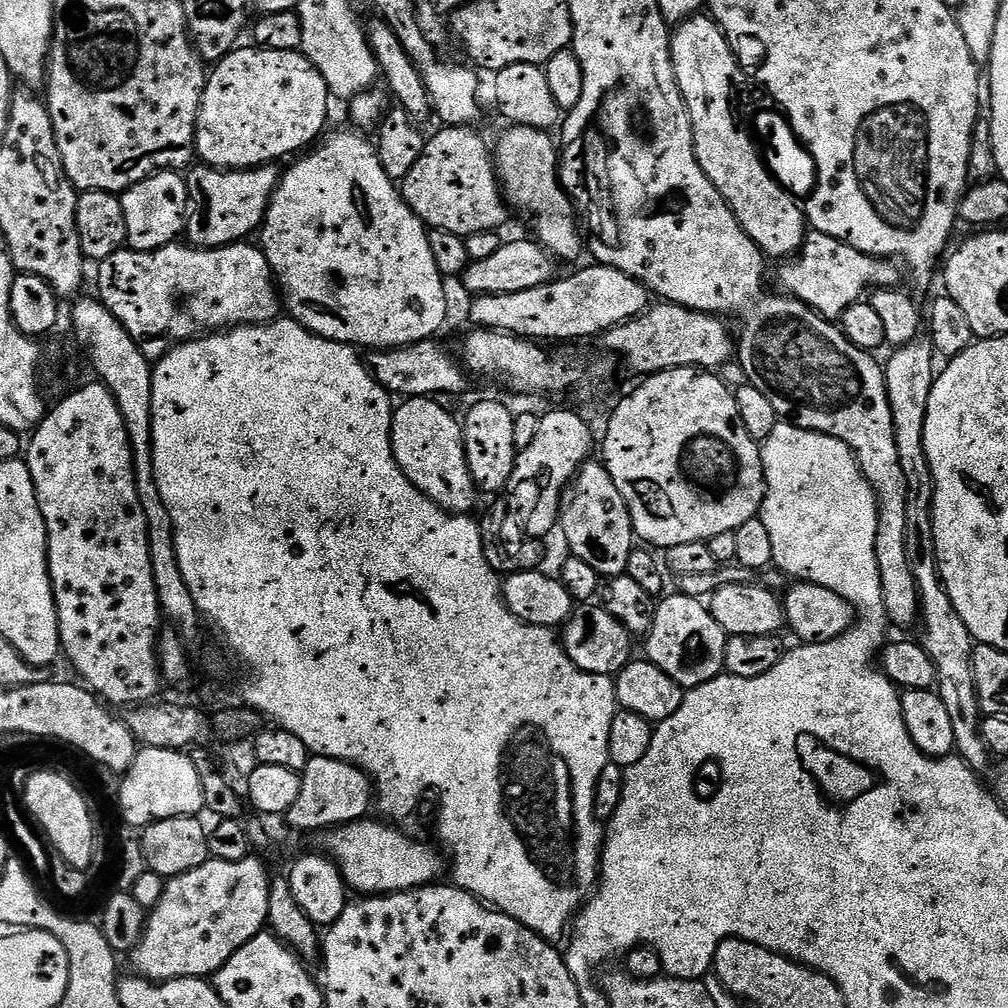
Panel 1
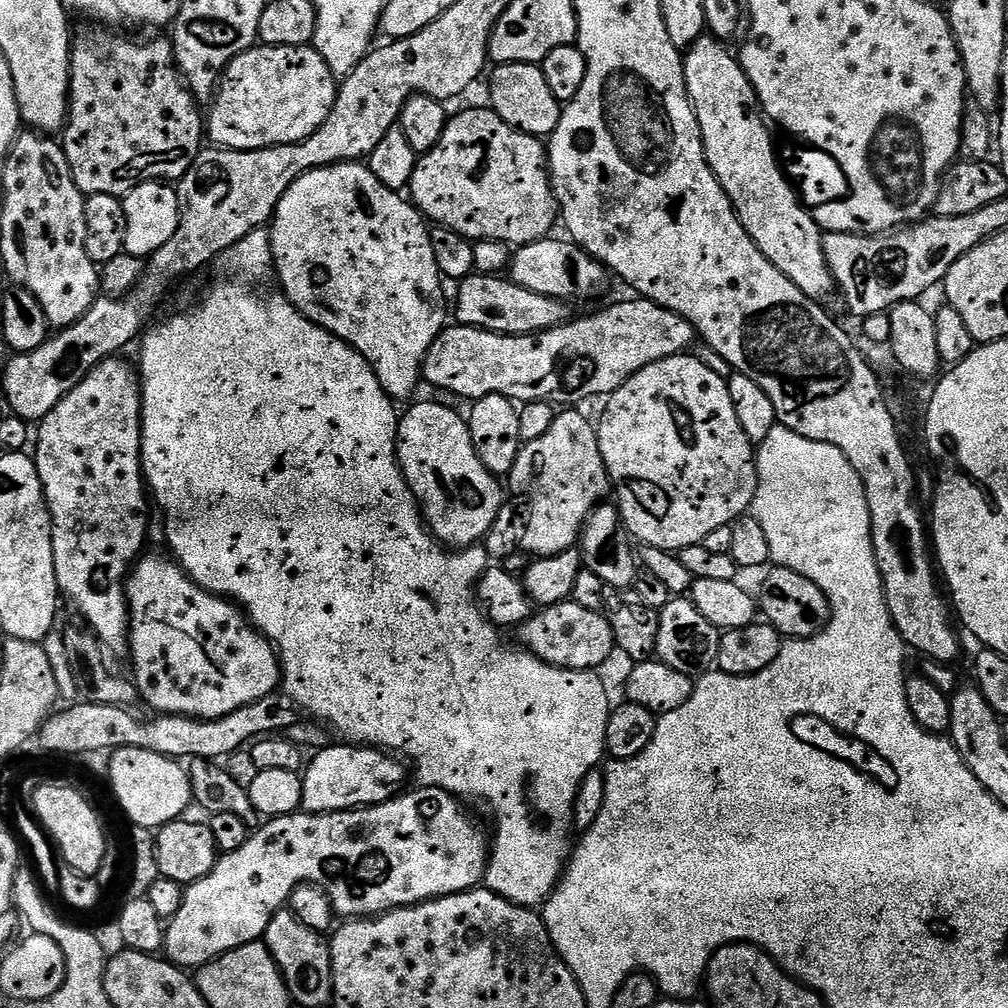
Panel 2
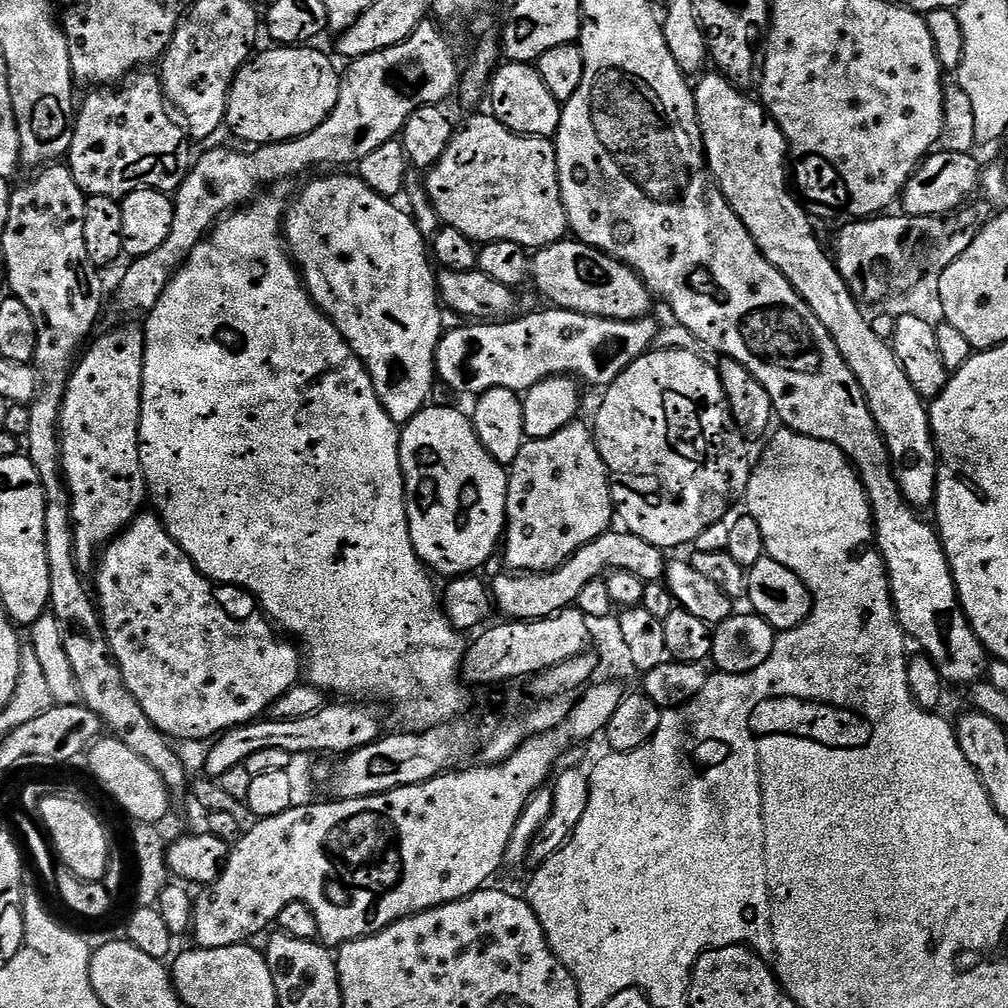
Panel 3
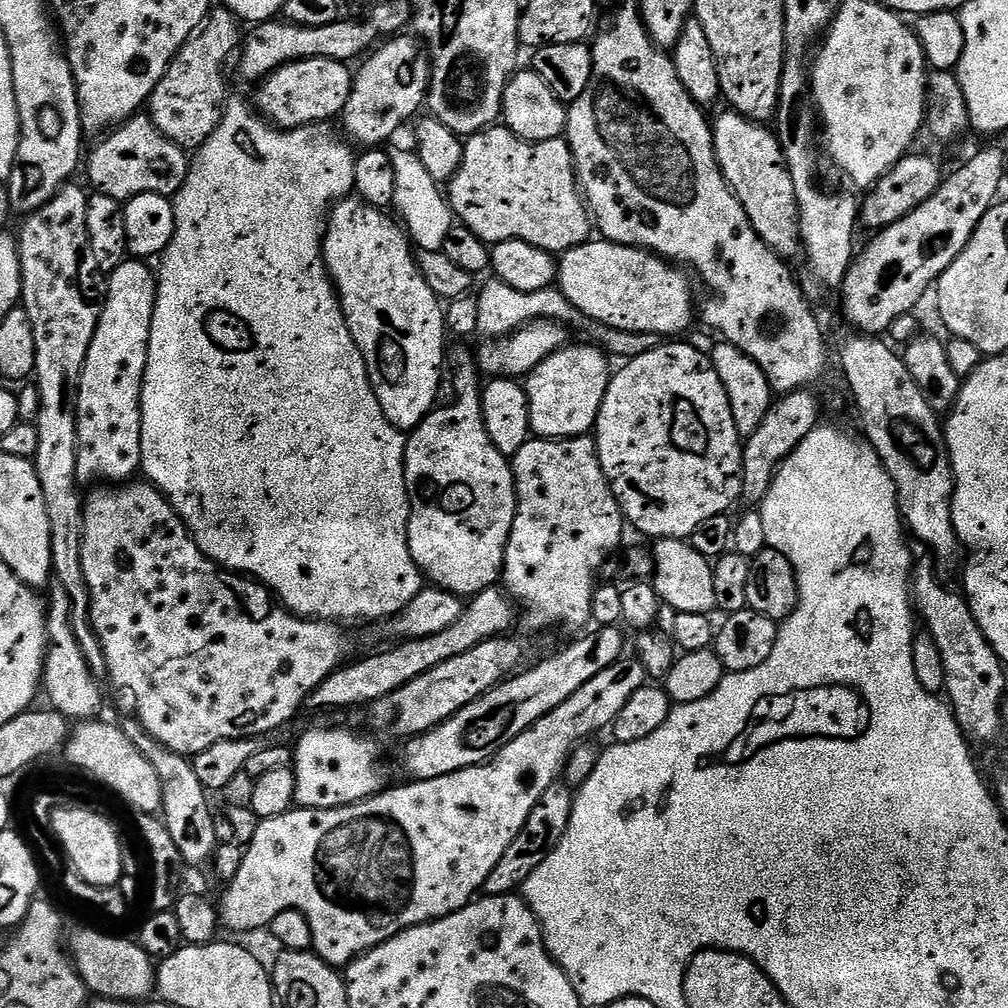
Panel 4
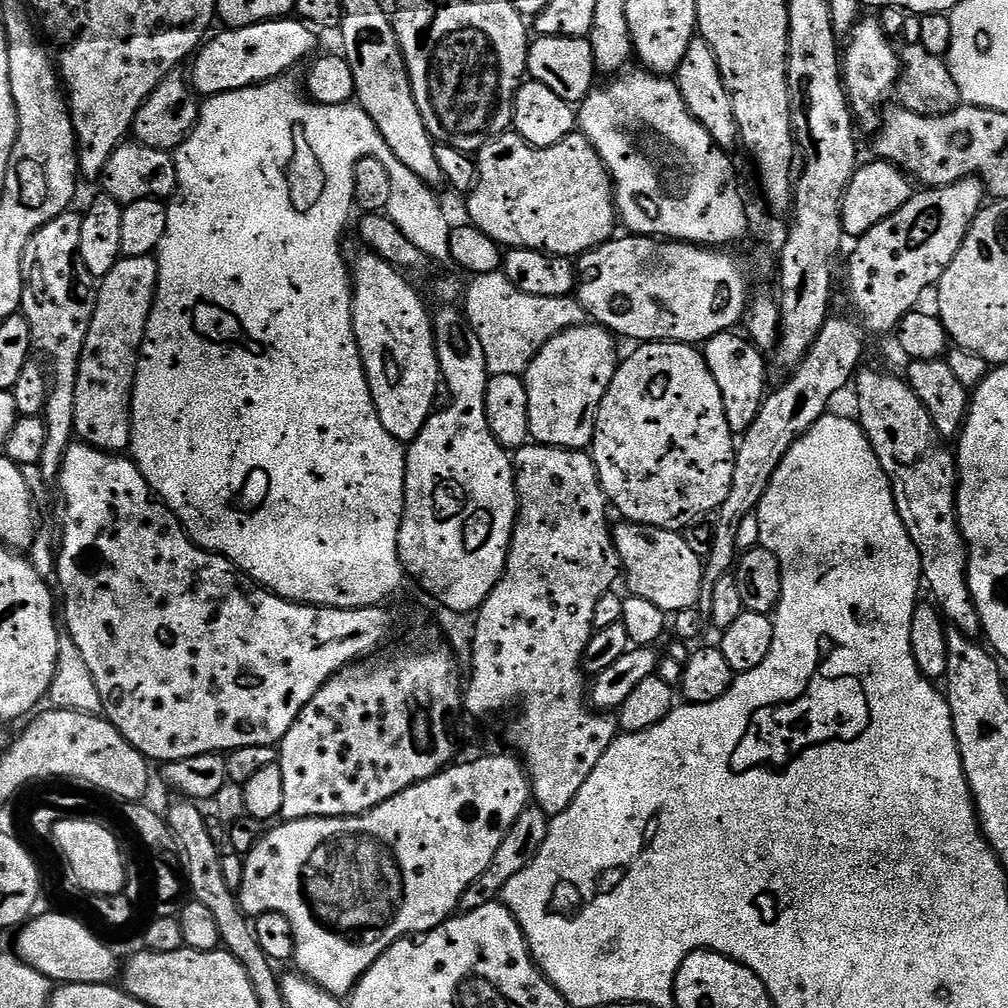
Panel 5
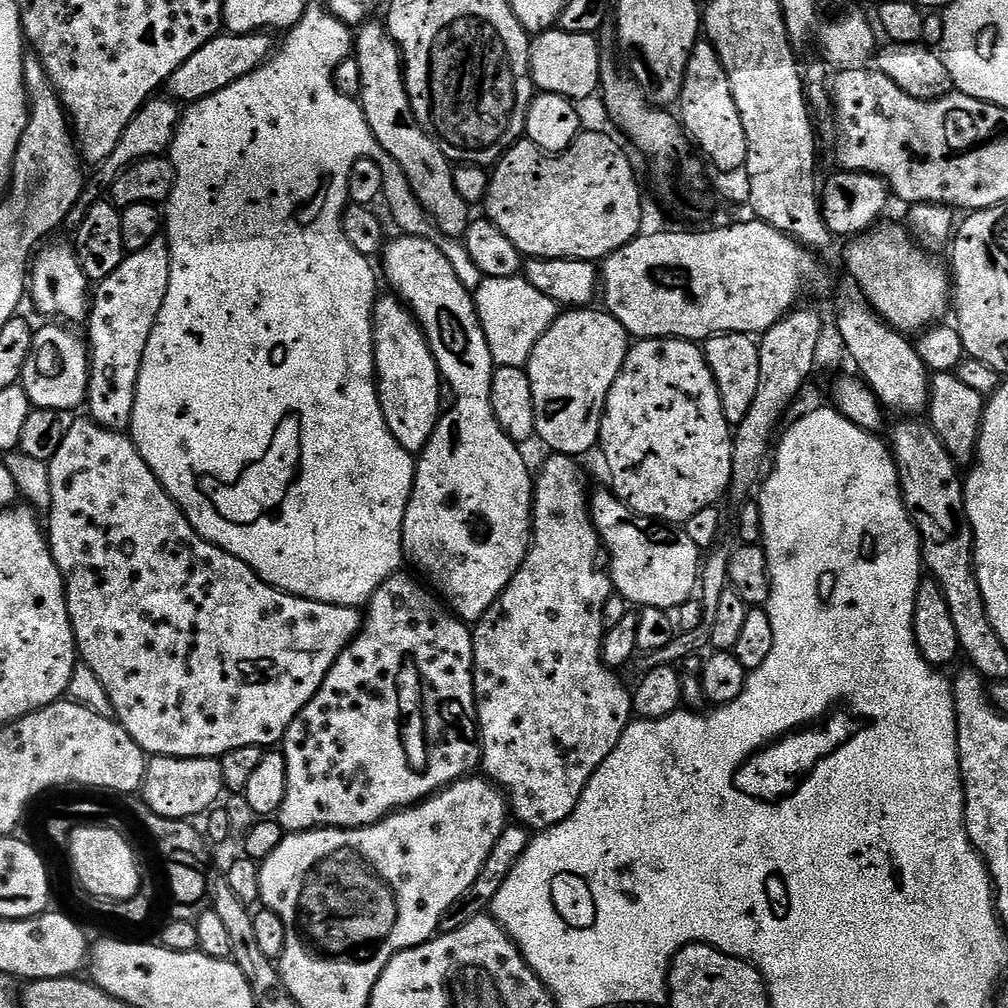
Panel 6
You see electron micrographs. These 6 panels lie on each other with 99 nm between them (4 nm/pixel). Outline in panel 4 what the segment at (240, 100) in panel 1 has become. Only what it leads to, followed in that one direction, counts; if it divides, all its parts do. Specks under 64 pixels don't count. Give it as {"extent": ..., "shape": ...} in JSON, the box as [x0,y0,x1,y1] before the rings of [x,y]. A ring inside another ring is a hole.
{"extent":[254,58,354,128],"shape":[[[310,58],[284,64],[259,81],[254,108],[269,124],[283,128],[320,126],[341,115],[352,93],[354,72],[343,60]]]}

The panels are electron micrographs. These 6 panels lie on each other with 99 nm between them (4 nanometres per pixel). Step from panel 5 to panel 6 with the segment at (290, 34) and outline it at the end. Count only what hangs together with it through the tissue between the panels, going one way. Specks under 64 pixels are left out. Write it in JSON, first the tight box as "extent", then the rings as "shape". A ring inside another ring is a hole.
{"extent":[166,32,274,106],"shape":[[[251,32],[241,36],[221,34],[215,36],[206,46],[194,50],[190,58],[169,78],[166,85],[166,92],[171,99],[187,106],[206,98],[210,94],[218,94],[218,90],[226,90],[234,82],[246,78],[259,64],[264,63],[274,51],[271,35],[264,32]]]}

